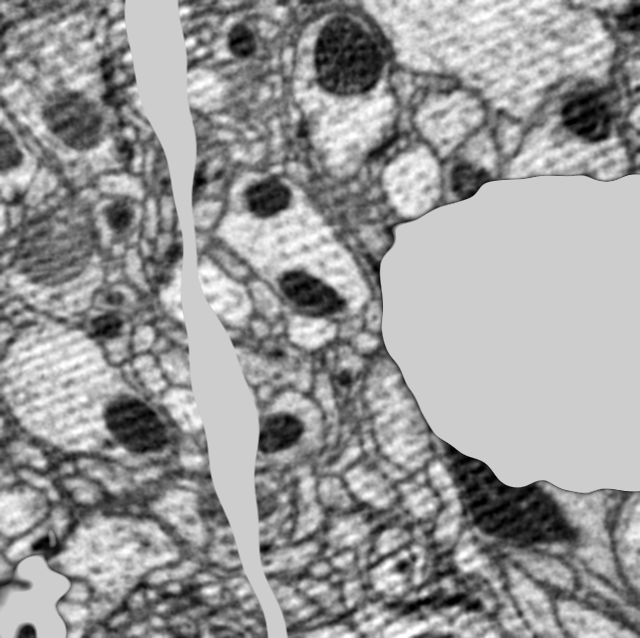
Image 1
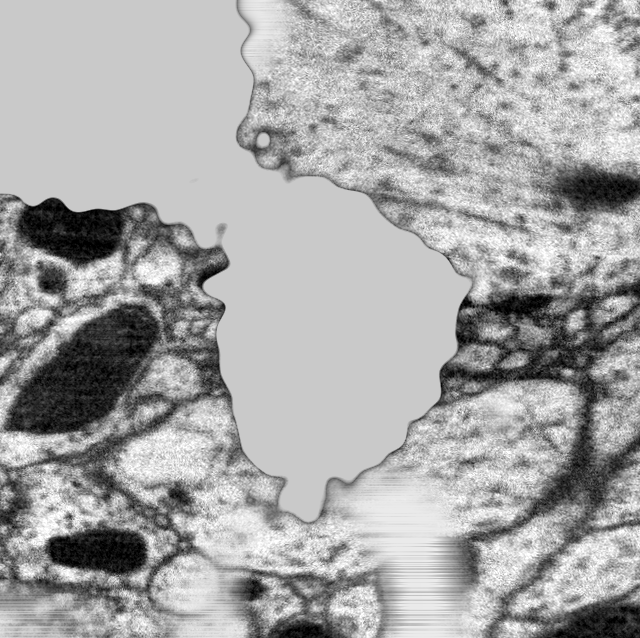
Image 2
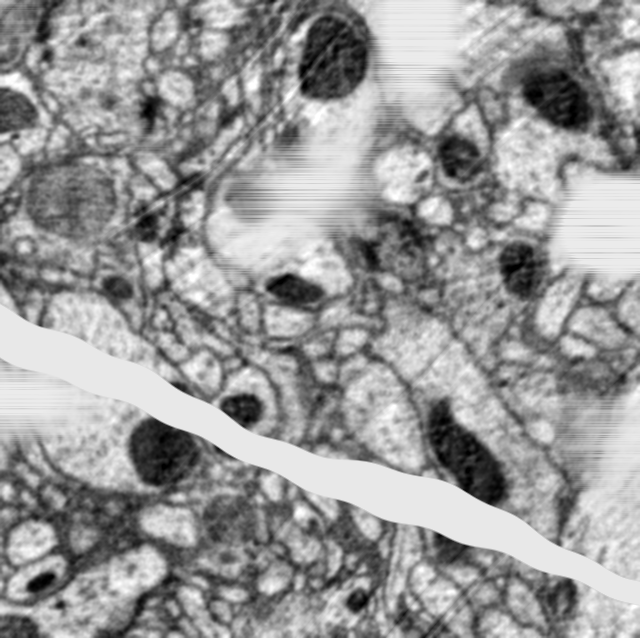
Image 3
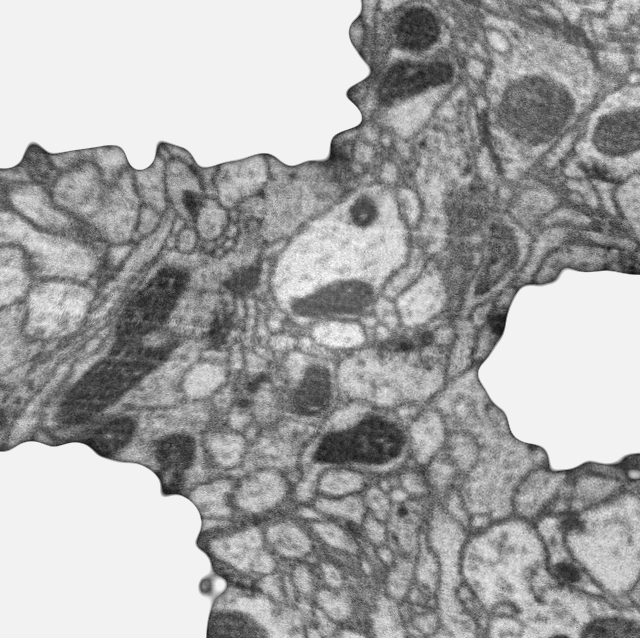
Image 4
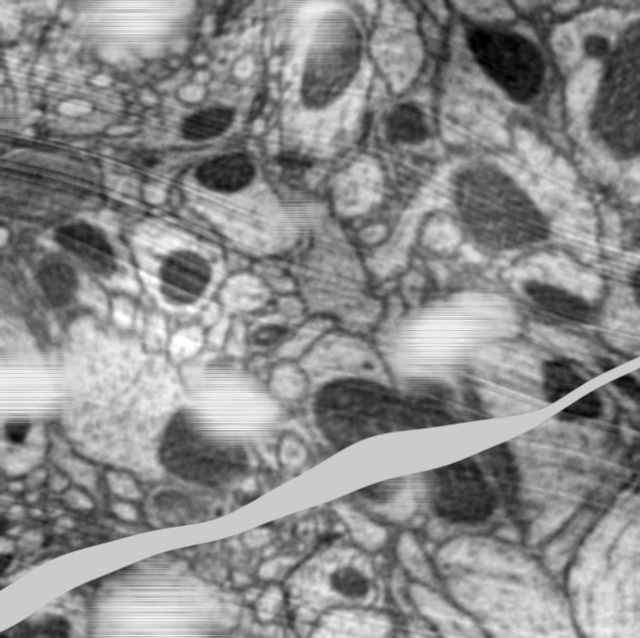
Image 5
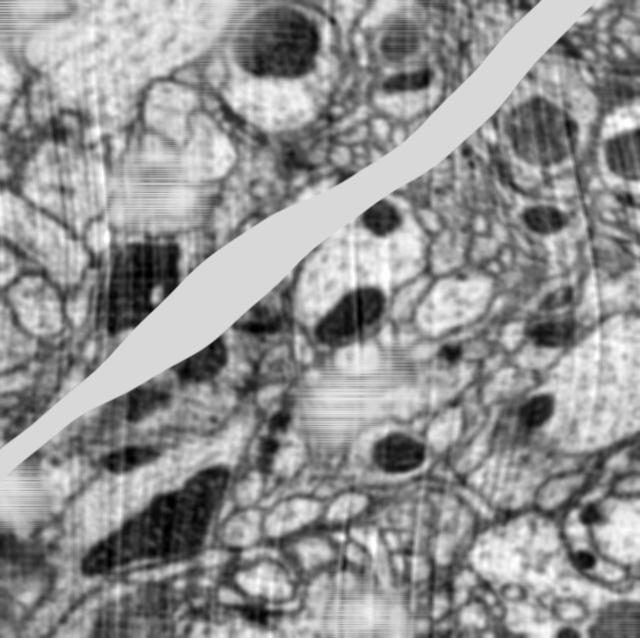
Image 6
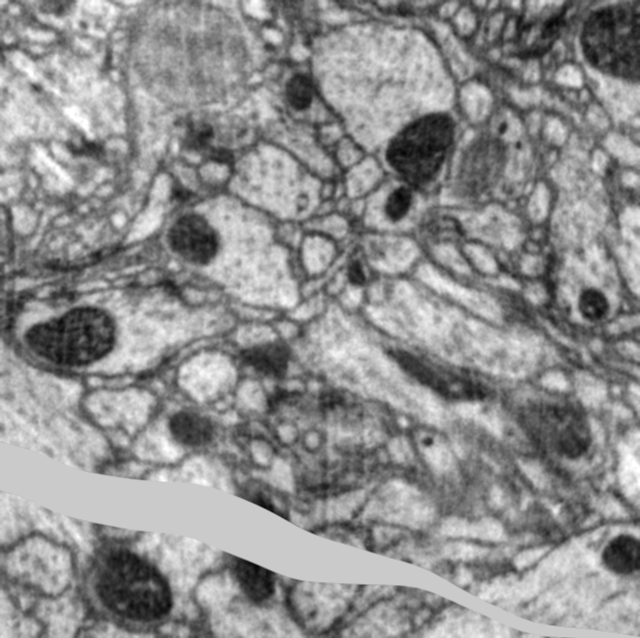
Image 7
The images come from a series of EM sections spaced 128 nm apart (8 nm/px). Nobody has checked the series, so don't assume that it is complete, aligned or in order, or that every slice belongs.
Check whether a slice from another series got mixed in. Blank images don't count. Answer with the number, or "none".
2

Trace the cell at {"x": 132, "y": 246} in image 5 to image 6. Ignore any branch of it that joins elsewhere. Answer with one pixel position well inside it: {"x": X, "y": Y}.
{"x": 457, "y": 300}

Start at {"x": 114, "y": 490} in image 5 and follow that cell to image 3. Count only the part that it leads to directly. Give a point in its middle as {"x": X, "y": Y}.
{"x": 165, "y": 523}

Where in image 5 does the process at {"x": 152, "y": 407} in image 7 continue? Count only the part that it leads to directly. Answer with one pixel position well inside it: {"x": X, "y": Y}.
{"x": 392, "y": 40}

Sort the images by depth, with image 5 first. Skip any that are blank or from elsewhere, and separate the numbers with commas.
5, 7, 3, 1, 6, 4

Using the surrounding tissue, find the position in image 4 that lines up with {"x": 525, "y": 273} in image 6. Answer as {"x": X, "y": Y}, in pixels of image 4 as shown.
{"x": 491, "y": 254}

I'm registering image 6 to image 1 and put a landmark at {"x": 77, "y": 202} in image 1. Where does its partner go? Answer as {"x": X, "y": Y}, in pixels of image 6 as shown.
{"x": 575, "y": 207}

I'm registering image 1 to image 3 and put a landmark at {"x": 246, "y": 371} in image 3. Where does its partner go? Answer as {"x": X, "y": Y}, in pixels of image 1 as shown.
{"x": 280, "y": 386}

